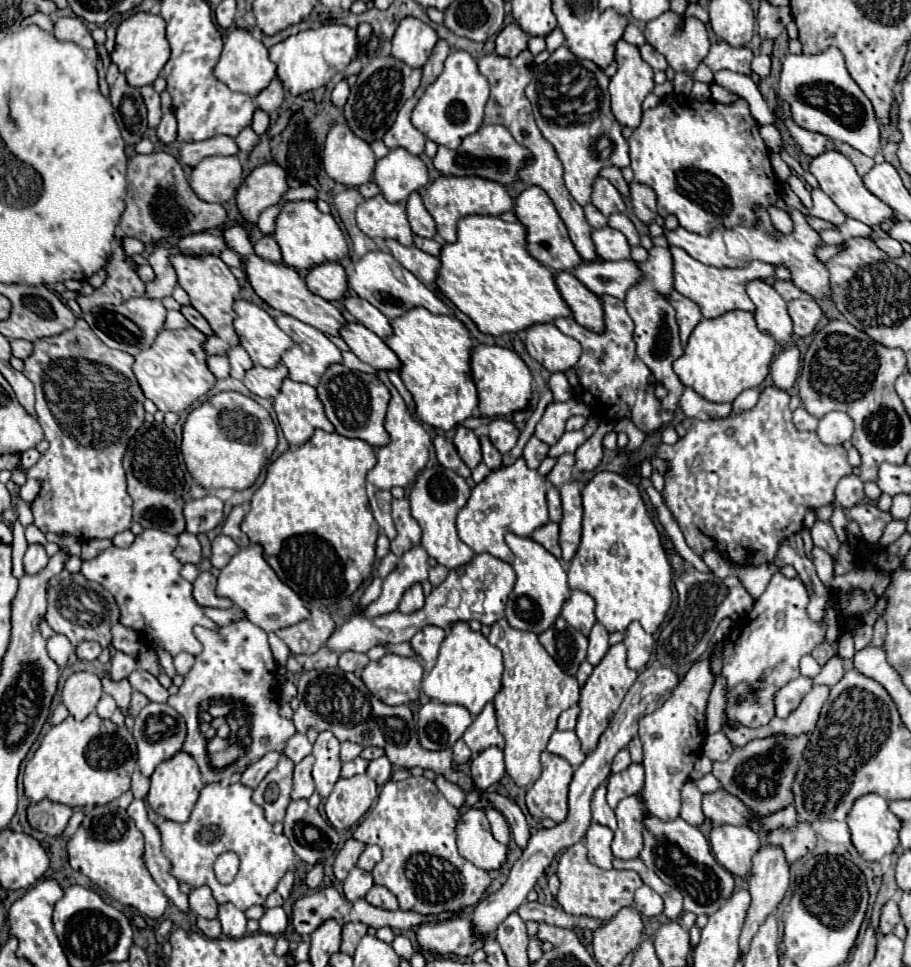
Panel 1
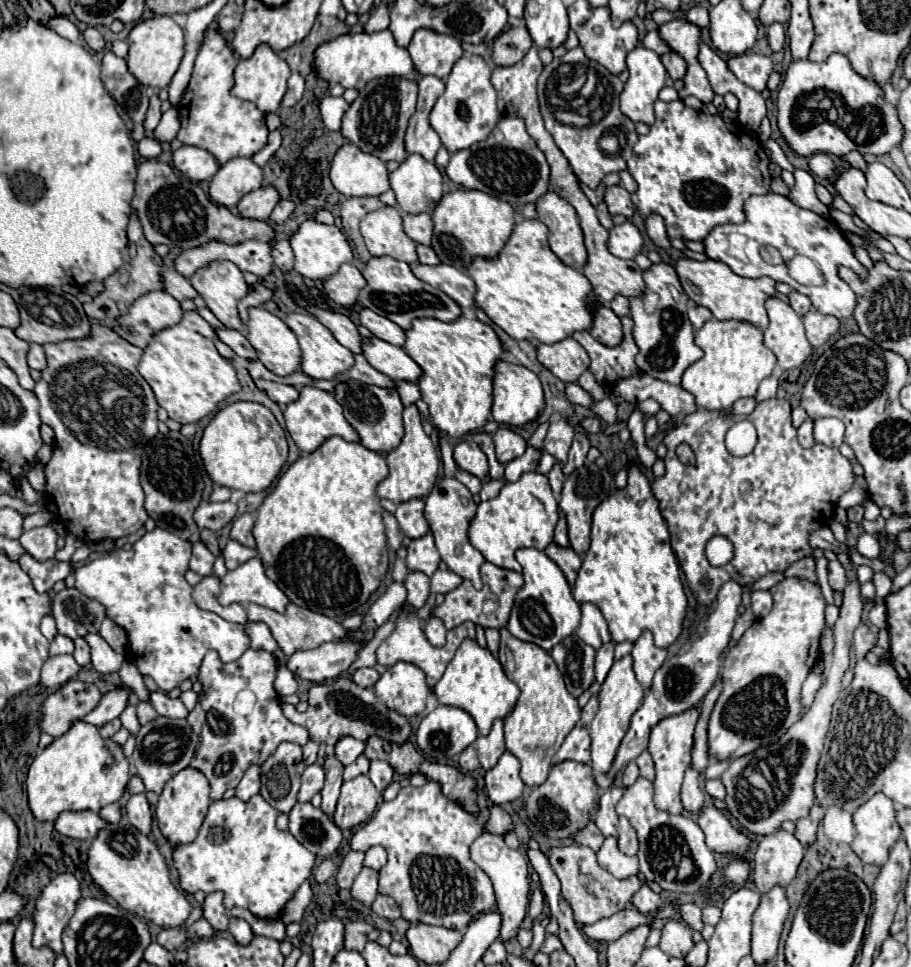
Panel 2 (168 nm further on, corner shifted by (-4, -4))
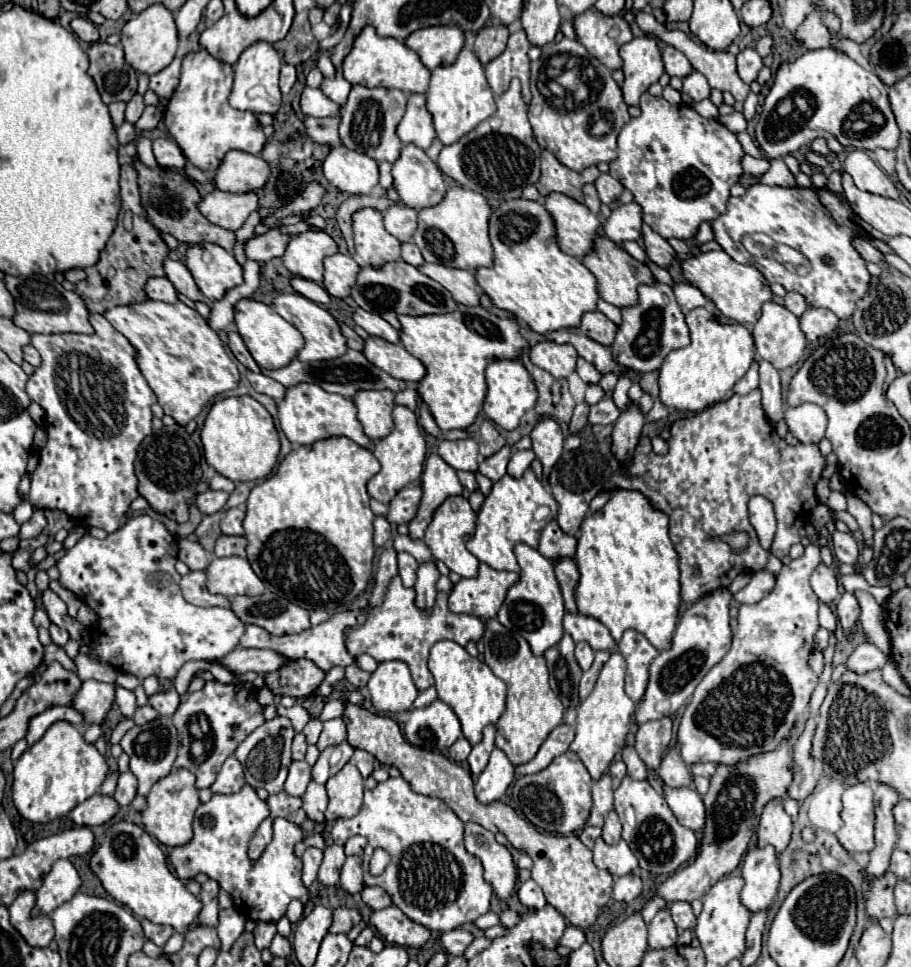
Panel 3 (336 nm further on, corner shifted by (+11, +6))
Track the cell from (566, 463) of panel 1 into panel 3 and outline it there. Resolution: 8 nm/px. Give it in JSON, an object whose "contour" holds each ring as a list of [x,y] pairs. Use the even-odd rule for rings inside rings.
{"contour":[[[583,400],[575,406],[573,410],[573,418],[571,418],[571,424],[569,424],[569,430],[571,432],[577,432],[581,430],[585,424],[587,424],[587,416],[589,416],[589,404]]]}

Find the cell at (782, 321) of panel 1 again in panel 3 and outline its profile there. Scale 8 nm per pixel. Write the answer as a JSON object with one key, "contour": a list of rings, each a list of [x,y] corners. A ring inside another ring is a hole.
{"contour":[[[775,302],[763,304],[763,314],[753,326],[753,338],[757,356],[771,362],[777,370],[795,366],[807,346],[799,318]]]}

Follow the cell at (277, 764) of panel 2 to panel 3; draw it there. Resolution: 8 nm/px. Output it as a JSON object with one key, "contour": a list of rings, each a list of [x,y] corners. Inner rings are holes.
{"contour":[[[275,716],[273,720],[261,724],[257,730],[253,730],[235,750],[235,758],[245,768],[245,780],[253,788],[265,788],[269,794],[277,794],[283,790],[287,770],[291,764],[291,742],[293,742],[293,726],[289,718]]]}

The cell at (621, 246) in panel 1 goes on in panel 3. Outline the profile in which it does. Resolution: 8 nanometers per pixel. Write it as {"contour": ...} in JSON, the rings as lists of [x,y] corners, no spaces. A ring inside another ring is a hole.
{"contour":[[[629,202],[629,204],[621,204],[617,210],[613,210],[611,218],[605,220],[605,224],[603,224],[603,232],[609,240],[621,244],[625,240],[639,240],[641,226],[643,226],[641,206],[637,202]]]}

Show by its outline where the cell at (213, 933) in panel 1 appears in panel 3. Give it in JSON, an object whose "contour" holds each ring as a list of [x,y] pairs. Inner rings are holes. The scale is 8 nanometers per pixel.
{"contour":[[[141,920],[141,924],[143,924],[145,936],[151,942],[155,942],[157,946],[163,946],[169,940],[169,936],[173,934],[173,928],[169,928],[169,926],[157,926],[157,924],[151,924],[149,920]]]}

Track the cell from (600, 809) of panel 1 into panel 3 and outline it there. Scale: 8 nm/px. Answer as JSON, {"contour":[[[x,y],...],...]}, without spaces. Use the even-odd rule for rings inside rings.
{"contour":[[[605,772],[605,776],[593,784],[593,808],[587,824],[601,828],[605,816],[611,810],[613,810],[613,788],[611,788],[611,776]]]}

